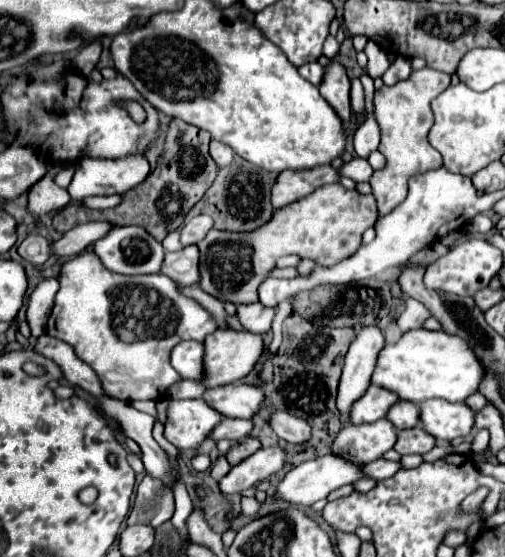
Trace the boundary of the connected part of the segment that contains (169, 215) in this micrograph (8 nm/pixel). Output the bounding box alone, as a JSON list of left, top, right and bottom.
[52,118,216,242]

